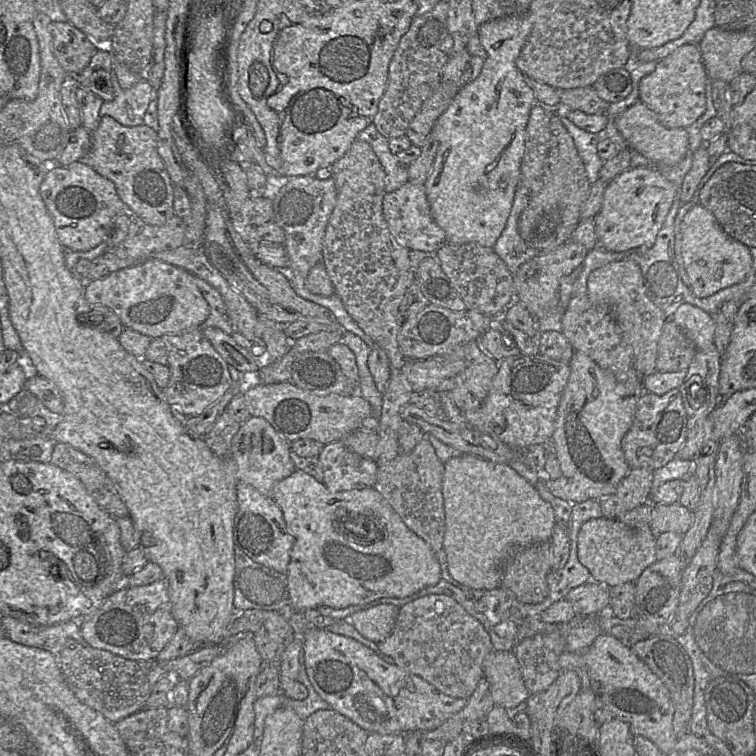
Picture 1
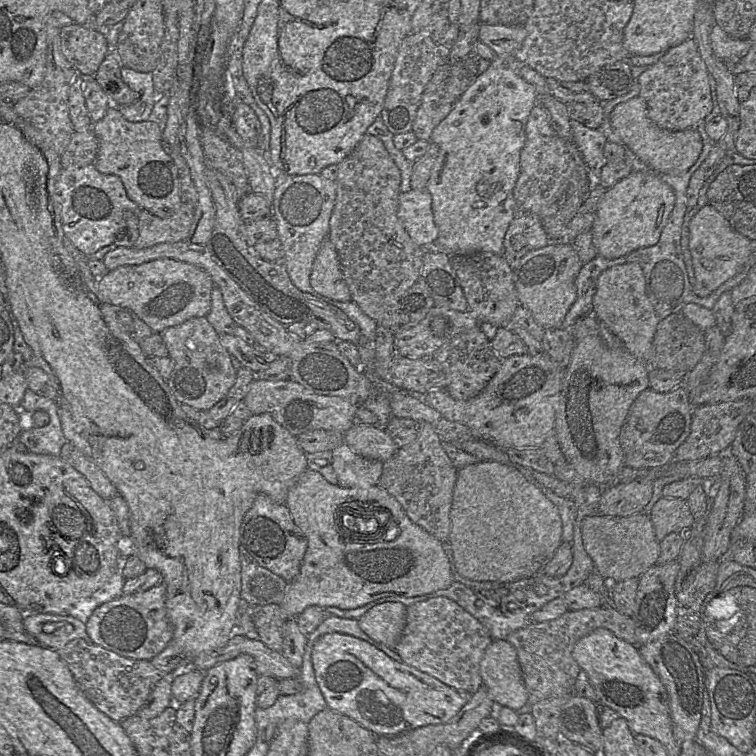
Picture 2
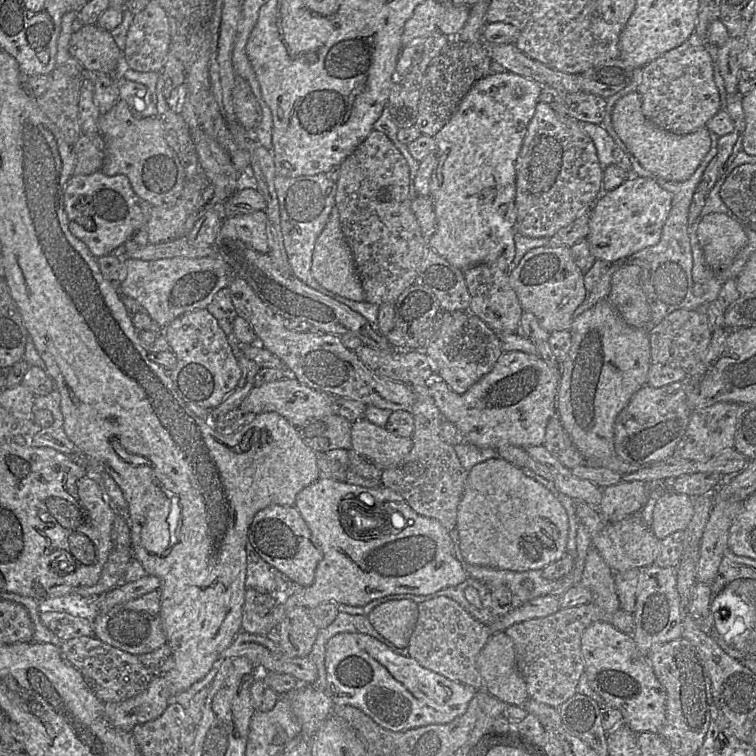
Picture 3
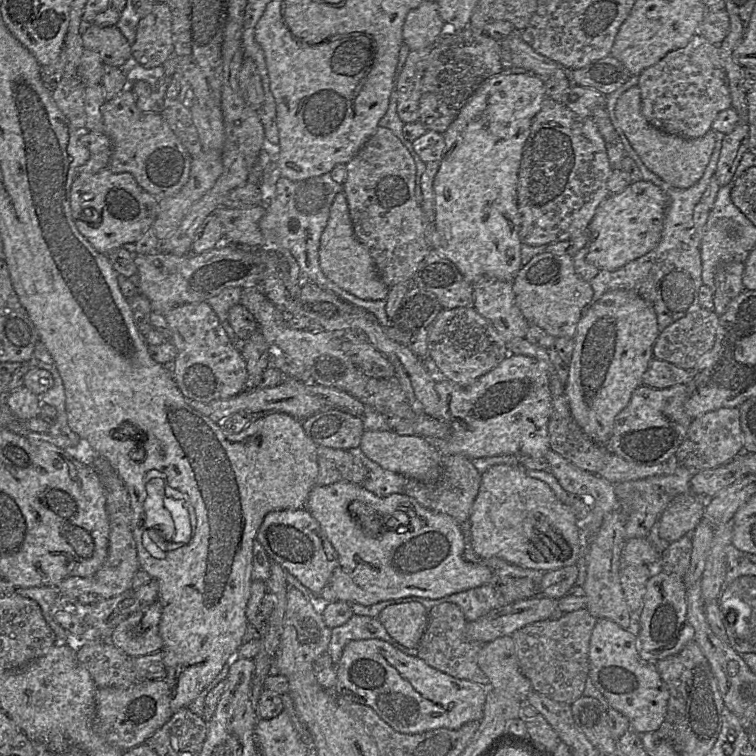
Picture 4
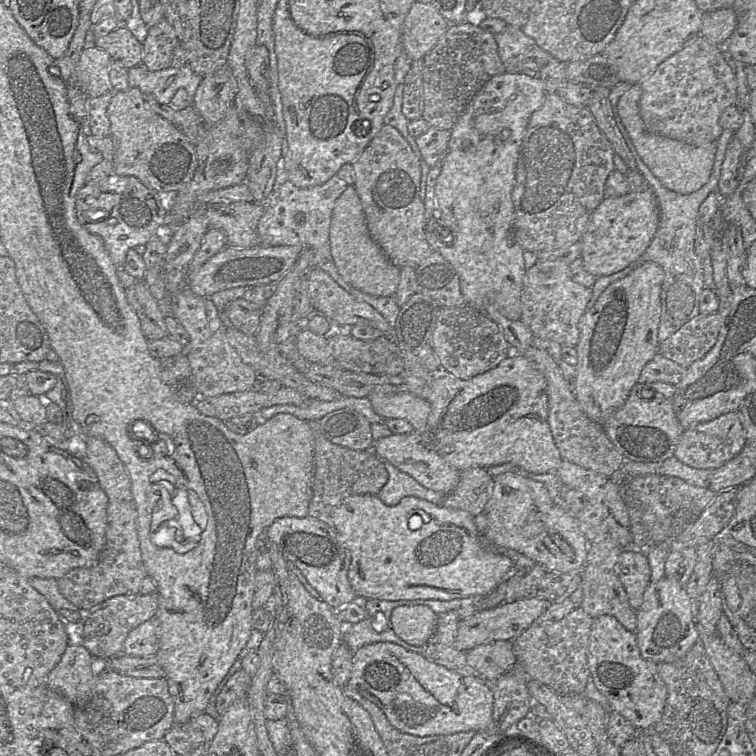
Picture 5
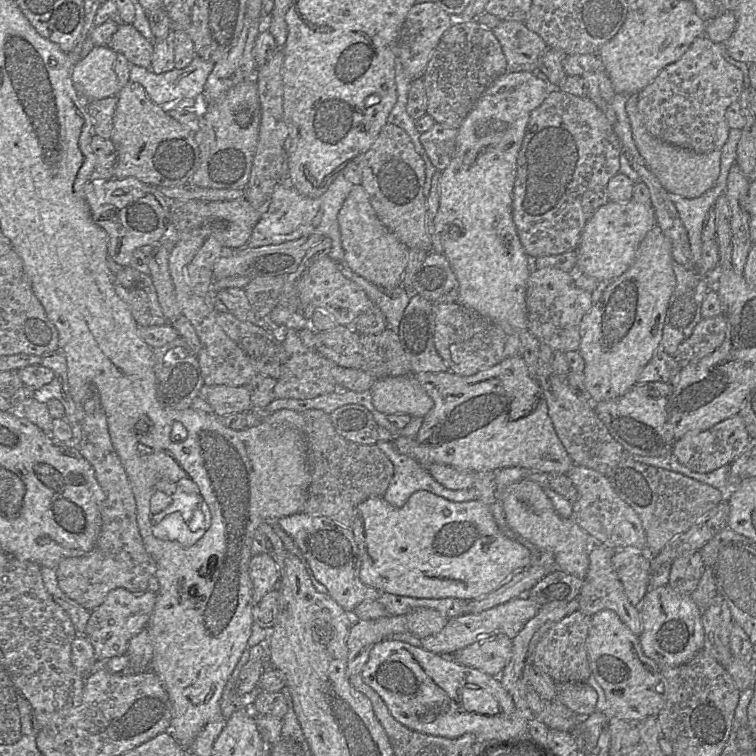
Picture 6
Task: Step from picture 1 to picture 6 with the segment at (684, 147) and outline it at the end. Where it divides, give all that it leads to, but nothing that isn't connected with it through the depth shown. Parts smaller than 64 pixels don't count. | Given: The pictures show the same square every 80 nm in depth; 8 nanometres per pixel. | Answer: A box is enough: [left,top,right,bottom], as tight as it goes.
[625,93,721,199]

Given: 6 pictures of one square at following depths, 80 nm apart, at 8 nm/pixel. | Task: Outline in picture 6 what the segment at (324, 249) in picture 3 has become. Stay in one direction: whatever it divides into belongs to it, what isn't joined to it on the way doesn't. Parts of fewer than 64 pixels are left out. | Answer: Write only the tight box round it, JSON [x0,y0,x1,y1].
[338,185,410,287]

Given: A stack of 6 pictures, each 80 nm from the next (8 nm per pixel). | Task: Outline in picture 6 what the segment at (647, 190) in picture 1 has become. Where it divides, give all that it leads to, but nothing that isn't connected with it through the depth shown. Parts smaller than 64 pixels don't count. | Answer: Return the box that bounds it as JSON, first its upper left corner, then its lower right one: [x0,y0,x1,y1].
[576,200,656,281]

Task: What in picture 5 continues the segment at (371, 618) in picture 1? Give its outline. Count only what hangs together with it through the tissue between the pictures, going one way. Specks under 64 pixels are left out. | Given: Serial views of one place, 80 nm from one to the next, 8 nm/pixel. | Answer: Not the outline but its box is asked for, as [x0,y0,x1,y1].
[389,605,438,646]

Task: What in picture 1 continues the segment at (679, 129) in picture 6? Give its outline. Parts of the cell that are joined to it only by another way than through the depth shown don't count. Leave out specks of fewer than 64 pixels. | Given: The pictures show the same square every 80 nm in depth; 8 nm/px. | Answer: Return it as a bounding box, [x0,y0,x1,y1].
[639,44,708,128]

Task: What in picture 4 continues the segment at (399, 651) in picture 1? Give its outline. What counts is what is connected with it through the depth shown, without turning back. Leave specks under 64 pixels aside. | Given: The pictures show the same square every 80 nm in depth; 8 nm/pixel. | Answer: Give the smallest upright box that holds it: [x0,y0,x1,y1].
[416,602,490,688]

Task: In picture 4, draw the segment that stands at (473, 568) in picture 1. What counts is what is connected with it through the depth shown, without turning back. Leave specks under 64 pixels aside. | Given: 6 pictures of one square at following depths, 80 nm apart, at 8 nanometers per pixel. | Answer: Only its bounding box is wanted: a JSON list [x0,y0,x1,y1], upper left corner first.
[468,464,582,572]

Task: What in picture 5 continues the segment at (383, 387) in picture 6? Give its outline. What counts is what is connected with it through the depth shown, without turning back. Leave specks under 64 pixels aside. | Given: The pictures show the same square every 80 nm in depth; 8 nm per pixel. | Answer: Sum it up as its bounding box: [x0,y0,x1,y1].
[369,391,431,434]

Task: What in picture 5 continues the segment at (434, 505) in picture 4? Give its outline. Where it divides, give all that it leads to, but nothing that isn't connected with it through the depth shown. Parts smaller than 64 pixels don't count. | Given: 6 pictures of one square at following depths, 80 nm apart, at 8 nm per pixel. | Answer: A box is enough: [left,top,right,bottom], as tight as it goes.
[440,468,494,518]

